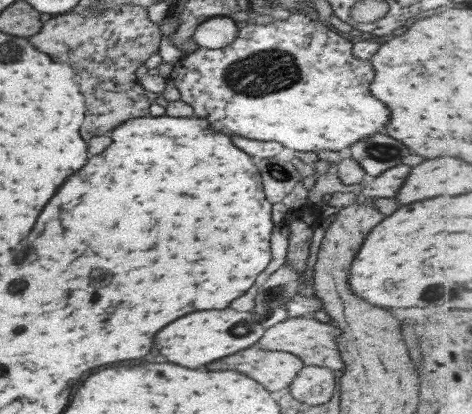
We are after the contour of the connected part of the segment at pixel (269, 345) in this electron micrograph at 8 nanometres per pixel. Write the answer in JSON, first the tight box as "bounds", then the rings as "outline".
{"bounds":[256,316,344,371],"outline":[[[298,316],[282,320],[282,322],[266,328],[266,332],[260,336],[260,340],[256,344],[260,350],[280,350],[280,352],[293,354],[306,366],[322,366],[332,371],[342,371],[344,363],[340,358],[338,348],[336,348],[336,336],[340,333],[339,328],[334,324],[328,326],[312,316]]]}

